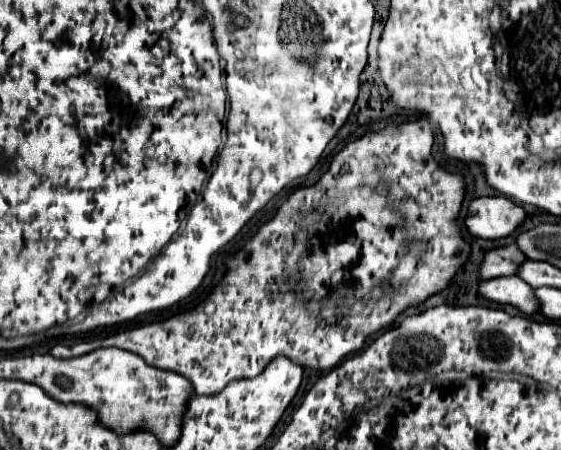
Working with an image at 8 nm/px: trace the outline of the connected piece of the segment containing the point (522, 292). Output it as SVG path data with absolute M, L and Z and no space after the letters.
M495 277L481 281L479 295L501 305L509 303L527 315L539 311L539 305L533 295L533 287L529 287L519 277Z

